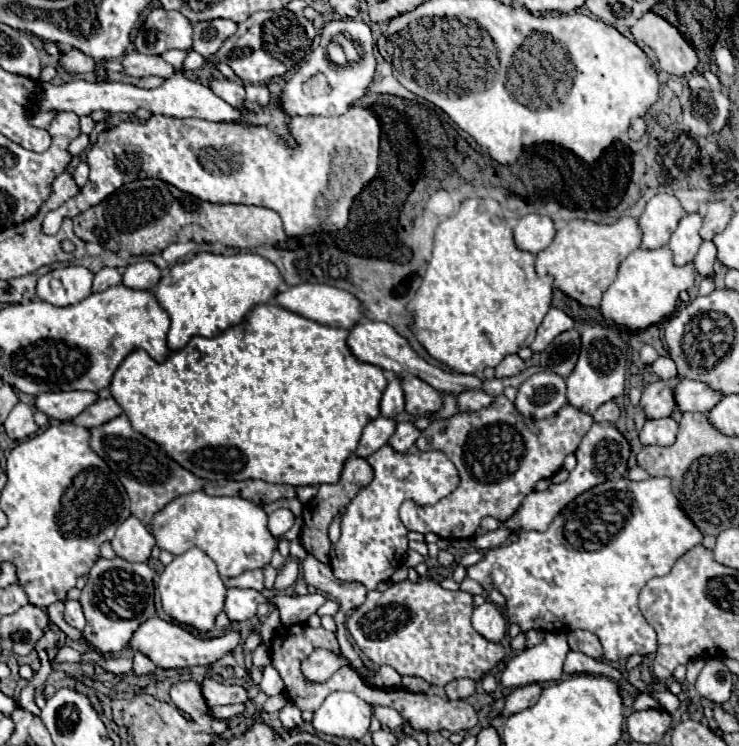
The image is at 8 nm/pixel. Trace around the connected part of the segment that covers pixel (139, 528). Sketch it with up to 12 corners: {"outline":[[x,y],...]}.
{"outline":[[135,516],[111,546],[127,562],[147,562],[155,538]]}

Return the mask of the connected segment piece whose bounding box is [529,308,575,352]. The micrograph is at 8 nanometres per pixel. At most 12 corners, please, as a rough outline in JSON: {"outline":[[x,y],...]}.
{"outline":[[565,312],[545,314],[529,348],[543,352],[555,336],[575,326]]}

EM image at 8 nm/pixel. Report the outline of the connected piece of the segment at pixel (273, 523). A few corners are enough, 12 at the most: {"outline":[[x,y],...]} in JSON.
{"outline":[[287,508],[269,514],[269,532],[285,534],[295,516]]}

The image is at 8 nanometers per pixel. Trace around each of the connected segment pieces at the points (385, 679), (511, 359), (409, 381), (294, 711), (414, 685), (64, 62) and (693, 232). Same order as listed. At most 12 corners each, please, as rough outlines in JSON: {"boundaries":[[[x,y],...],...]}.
{"boundaries":[[[381,666],[373,684],[377,688],[399,688],[401,676],[391,666]],[[509,354],[497,368],[495,378],[515,376],[525,370],[517,354]],[[417,376],[401,378],[405,412],[419,418],[441,408],[441,394]],[[293,702],[285,704],[279,718],[285,728],[303,726],[301,710]],[[413,676],[403,678],[403,688],[411,692],[427,692],[429,684]],[[77,48],[63,52],[59,66],[65,72],[89,74],[93,58]],[[685,214],[671,236],[673,262],[693,262],[701,246],[701,214]]]}

